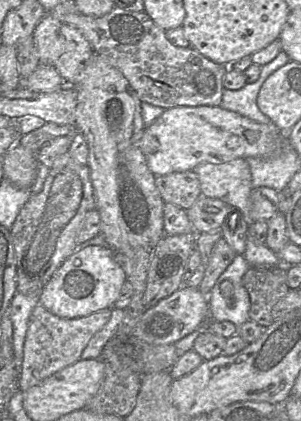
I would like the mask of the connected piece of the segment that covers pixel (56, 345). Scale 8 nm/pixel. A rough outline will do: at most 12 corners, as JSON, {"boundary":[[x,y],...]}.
{"boundary":[[40,304],[26,333],[18,390],[80,360],[112,308],[68,319]]}

